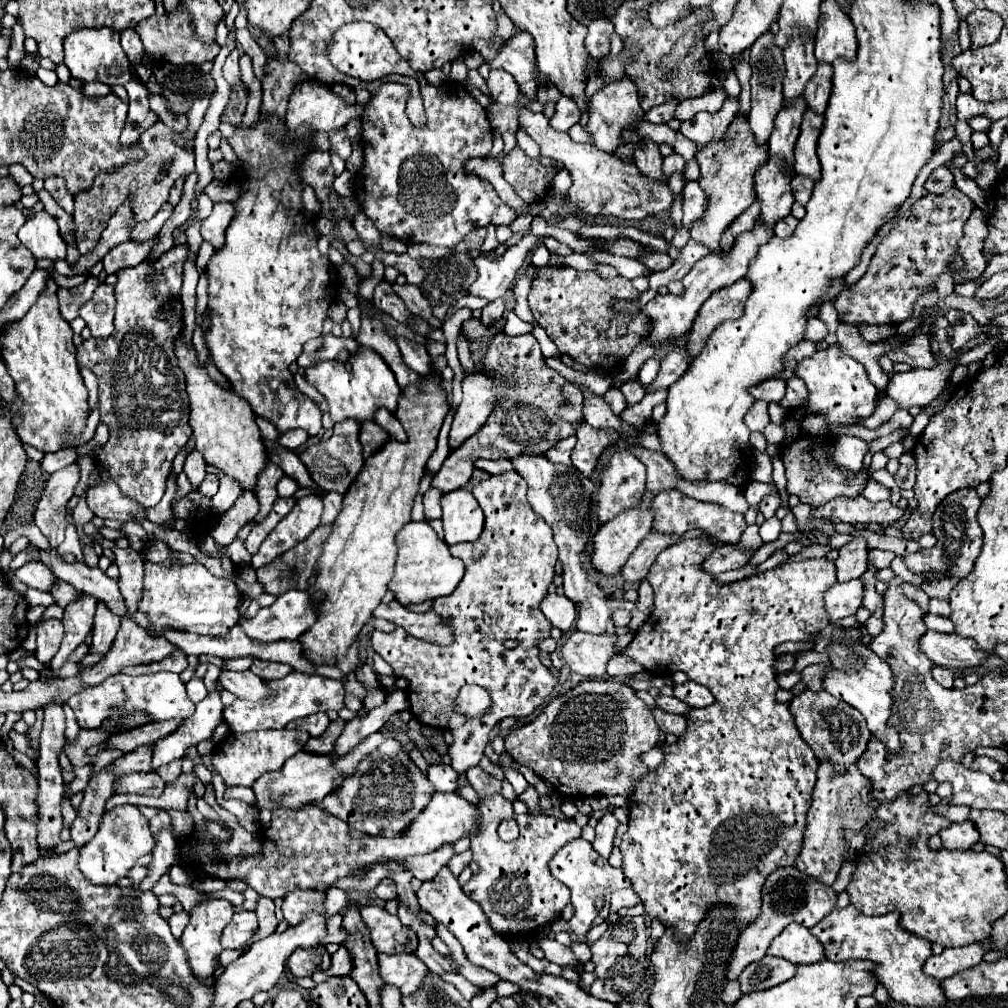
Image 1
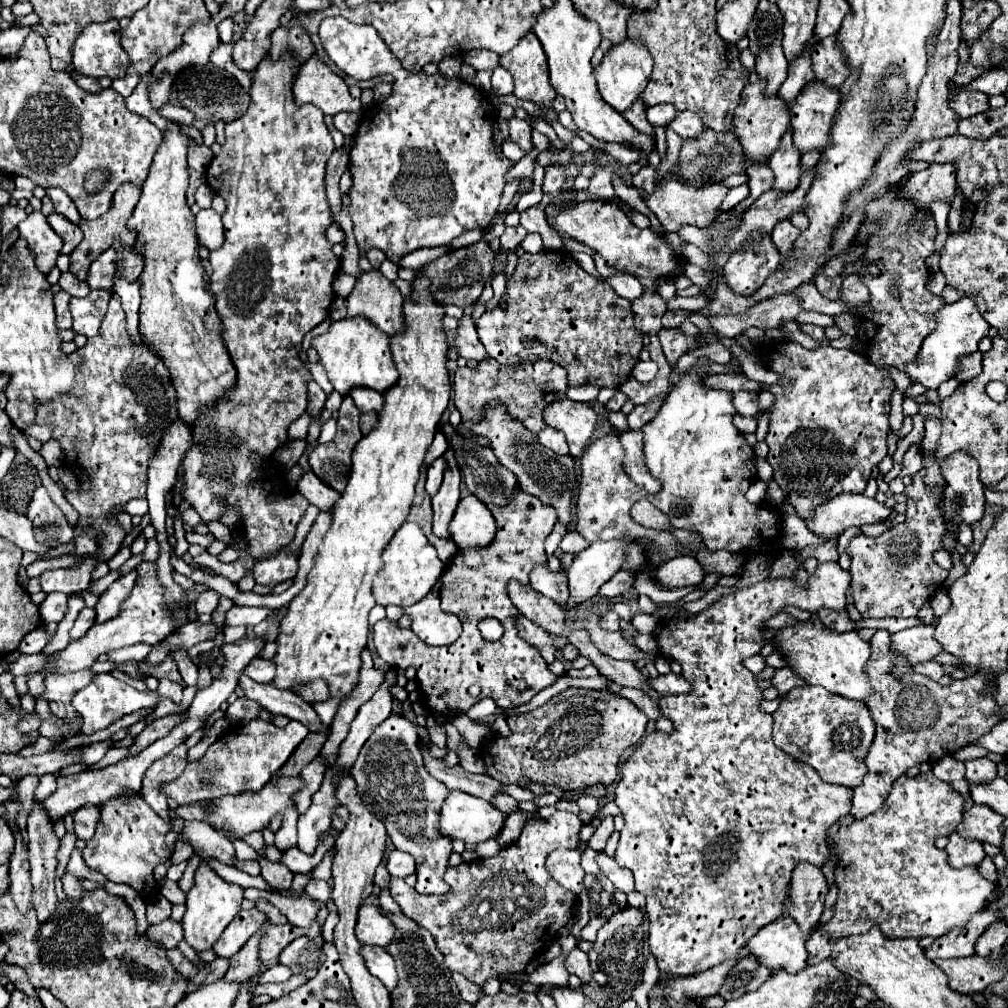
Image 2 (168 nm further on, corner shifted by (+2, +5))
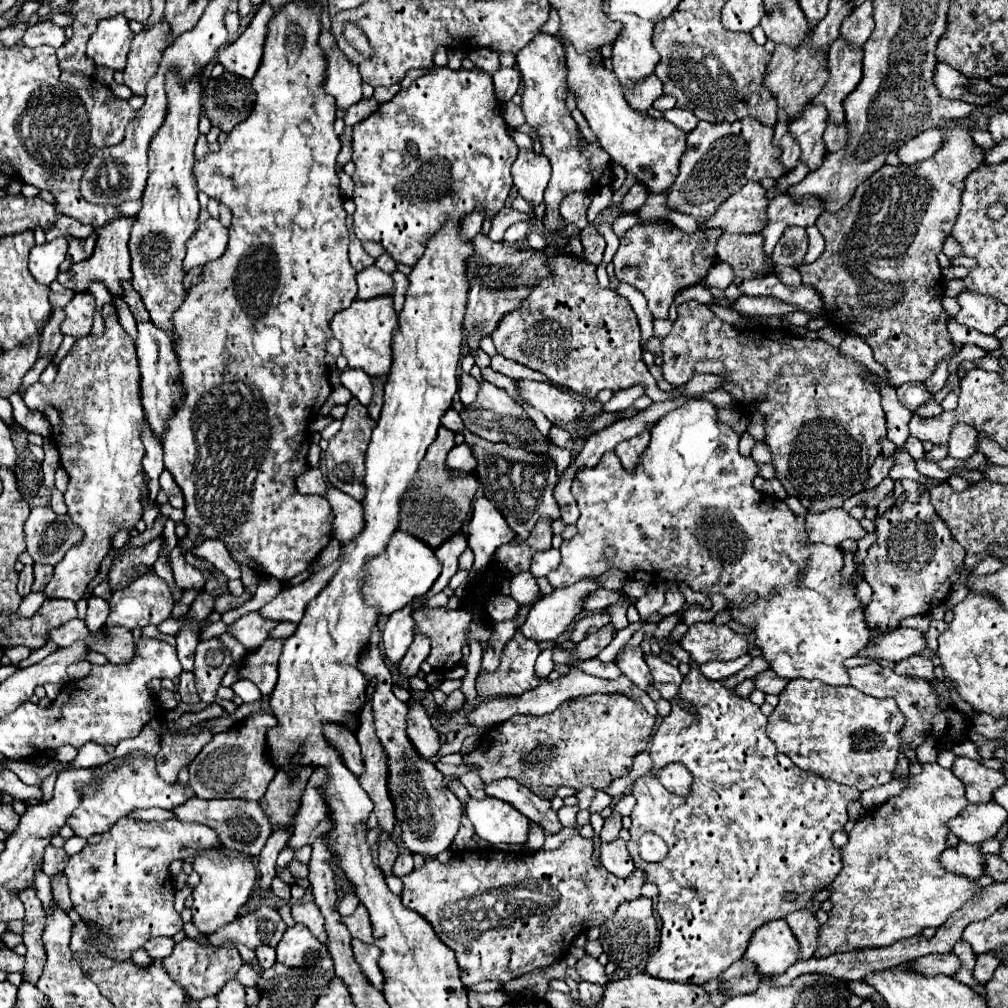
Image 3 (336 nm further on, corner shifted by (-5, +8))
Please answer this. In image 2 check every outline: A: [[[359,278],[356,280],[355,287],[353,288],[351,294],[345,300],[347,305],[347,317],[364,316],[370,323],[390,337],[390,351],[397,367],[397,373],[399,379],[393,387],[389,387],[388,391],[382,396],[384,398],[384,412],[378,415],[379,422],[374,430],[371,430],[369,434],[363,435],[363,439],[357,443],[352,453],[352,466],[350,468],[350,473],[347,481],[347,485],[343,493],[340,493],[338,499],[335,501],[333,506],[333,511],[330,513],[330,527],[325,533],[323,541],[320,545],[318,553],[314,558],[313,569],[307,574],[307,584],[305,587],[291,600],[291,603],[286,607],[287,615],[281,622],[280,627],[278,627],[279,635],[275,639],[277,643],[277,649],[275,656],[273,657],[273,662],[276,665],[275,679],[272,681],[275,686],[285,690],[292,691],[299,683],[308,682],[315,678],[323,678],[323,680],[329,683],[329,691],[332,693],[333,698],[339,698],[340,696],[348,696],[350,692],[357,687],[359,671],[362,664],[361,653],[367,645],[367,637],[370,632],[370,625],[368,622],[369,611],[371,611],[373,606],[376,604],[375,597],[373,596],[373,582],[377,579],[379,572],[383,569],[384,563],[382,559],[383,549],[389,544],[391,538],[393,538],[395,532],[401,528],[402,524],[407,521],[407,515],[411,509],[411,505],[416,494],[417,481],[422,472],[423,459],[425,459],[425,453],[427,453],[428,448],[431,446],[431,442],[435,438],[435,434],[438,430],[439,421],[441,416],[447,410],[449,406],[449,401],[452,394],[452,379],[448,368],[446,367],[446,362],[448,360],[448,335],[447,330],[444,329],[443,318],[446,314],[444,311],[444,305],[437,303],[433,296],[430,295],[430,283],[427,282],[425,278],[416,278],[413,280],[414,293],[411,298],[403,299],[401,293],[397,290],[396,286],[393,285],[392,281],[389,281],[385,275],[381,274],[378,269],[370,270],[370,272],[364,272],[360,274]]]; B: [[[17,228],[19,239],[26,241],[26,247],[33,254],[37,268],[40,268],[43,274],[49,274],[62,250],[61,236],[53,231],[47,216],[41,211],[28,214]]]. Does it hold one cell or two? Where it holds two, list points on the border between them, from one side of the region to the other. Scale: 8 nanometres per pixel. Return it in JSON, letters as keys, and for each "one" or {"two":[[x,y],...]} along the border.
{"A":{"two":[[404,299],[402,304],[404,316],[403,330],[390,337]]},"B":"one"}

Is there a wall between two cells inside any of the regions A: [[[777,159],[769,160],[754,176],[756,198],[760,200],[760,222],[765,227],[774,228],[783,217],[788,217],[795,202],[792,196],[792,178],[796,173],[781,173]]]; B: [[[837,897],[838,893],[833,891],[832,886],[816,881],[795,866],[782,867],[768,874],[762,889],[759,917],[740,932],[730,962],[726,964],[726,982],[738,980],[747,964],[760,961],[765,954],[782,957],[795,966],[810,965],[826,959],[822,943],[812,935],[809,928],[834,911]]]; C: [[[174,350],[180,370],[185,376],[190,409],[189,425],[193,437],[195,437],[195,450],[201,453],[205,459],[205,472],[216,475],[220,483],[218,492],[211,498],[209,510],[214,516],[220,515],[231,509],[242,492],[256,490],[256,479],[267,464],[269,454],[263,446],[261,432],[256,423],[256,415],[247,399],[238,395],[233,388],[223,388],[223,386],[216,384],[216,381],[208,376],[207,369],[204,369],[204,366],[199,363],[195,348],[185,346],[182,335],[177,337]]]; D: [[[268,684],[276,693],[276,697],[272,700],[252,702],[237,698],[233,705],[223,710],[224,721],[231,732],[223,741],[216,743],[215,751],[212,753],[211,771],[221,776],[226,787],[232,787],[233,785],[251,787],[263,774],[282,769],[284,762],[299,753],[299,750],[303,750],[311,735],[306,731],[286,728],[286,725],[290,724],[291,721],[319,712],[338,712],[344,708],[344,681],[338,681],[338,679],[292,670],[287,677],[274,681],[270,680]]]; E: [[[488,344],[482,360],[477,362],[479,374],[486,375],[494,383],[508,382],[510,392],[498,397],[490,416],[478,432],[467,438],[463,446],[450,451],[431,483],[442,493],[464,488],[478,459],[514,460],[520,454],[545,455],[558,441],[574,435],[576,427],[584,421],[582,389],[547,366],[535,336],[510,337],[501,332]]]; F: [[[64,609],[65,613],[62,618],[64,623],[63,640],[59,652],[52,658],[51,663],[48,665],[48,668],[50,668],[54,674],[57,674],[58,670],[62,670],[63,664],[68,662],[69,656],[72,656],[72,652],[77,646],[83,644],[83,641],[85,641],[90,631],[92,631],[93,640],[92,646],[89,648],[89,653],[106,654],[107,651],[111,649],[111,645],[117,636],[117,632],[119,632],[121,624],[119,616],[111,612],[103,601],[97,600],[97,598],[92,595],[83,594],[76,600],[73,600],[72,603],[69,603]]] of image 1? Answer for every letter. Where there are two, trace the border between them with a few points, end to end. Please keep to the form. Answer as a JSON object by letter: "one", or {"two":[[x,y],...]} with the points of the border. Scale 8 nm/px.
{"A":"one","B":{"two":[[808,928],[798,922],[791,922],[768,945],[766,953]]},"C":{"two":[[206,463],[213,464],[227,475],[233,477],[243,491]]},"D":{"two":[[285,728],[258,730],[231,732]]},"E":"one","F":{"two":[[98,600],[95,604],[92,630]]}}

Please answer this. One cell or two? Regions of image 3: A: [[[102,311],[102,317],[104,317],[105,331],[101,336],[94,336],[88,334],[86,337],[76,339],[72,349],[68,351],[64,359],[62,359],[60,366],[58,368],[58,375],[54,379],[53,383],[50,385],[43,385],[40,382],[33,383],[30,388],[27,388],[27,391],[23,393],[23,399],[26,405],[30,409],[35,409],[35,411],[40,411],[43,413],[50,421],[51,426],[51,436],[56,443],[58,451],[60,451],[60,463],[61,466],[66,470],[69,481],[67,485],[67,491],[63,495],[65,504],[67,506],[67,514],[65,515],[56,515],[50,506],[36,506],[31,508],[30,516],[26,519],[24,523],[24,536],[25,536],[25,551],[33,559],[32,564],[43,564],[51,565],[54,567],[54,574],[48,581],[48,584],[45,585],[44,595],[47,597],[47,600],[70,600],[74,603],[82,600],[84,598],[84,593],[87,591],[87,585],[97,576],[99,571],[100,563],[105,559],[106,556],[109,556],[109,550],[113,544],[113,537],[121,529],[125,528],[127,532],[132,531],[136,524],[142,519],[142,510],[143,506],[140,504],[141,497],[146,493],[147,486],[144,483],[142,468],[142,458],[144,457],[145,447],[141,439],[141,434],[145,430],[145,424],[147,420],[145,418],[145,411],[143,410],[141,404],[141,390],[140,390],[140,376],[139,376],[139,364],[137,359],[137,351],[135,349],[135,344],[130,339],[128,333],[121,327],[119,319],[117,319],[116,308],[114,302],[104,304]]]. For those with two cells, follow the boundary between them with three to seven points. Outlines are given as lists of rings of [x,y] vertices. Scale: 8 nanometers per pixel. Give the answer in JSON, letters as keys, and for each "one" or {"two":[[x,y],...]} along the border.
{"A":{"two":[[67,514],[68,518],[80,530],[80,538],[54,567]]}}

